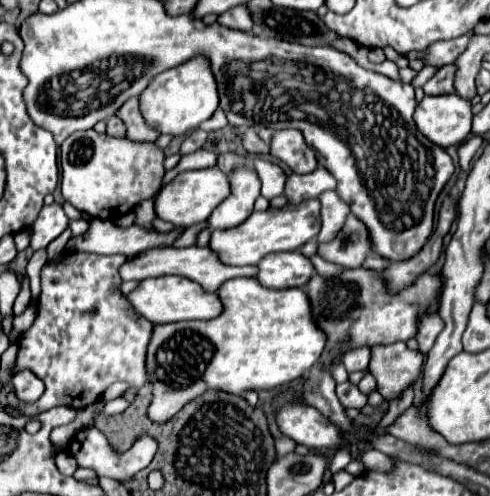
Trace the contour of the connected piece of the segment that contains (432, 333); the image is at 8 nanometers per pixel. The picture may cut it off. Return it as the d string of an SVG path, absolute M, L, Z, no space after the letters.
M424 315L424 319L420 319L420 337L416 337L418 341L418 349L426 355L430 351L430 347L434 345L438 333L444 329L444 321L442 317L436 315Z

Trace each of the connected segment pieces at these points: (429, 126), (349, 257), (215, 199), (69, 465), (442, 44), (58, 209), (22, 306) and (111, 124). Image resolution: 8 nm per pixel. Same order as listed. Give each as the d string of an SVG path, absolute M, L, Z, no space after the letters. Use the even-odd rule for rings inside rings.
M456 93L450 95L438 95L438 97L424 97L414 113L414 121L422 135L426 135L432 143L440 147L452 147L462 145L472 131L472 103L468 99L460 99Z
M350 215L344 223L344 229L338 233L338 237L332 243L326 243L326 245L320 243L318 253L324 259L338 263L346 269L356 269L370 253L368 229L354 215Z
M220 167L198 169L180 173L172 183L162 187L156 195L156 215L162 221L174 223L176 227L192 227L210 217L210 213L230 195L230 177L220 171Z
M60 451L56 455L55 463L62 475L72 475L76 471L76 459L72 459L72 455L68 455L66 451Z
M472 33L462 35L462 37L456 37L456 39L448 39L448 41L436 41L436 43L432 43L432 45L430 45L428 49L424 49L424 51L408 51L408 53L404 53L402 57L406 57L408 61L422 59L426 65L442 67L442 65L452 63L452 61L456 59L456 55L460 55L460 51L464 51L470 35L472 35Z
M52 203L52 205L42 207L36 223L32 223L34 235L32 235L30 247L34 251L46 247L50 241L54 241L58 235L62 235L66 227L68 227L68 217L66 217L62 205Z
M24 275L24 279L22 279L22 291L18 293L18 297L16 297L16 303L14 303L14 315L20 315L22 311L25 311L29 303L30 279L28 279L28 275Z
M110 117L108 123L106 123L106 133L110 137L124 137L124 123L118 119L118 117Z

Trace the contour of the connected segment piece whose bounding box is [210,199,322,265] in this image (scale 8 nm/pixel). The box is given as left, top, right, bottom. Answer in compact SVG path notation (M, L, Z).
M310 199L300 205L284 205L280 209L270 207L266 211L254 211L248 217L248 223L242 223L232 231L214 231L210 239L210 247L214 251L220 251L220 257L224 257L224 263L258 265L260 259L264 259L270 253L300 249L304 243L308 243L312 237L320 233L320 227L322 227L320 201Z

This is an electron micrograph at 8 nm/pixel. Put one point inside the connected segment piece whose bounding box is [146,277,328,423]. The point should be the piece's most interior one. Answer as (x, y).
(267, 337)

